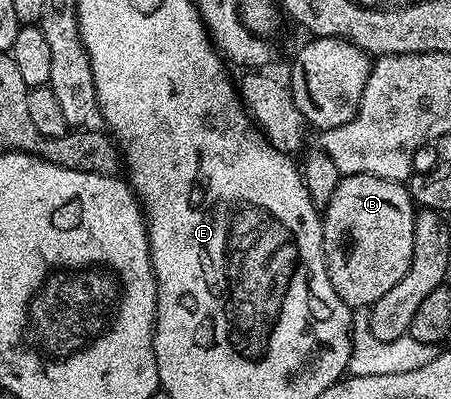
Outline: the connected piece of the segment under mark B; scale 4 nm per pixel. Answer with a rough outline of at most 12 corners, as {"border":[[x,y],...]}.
{"border":[[341,178],[323,209],[329,280],[372,308],[413,264],[404,182]]}

